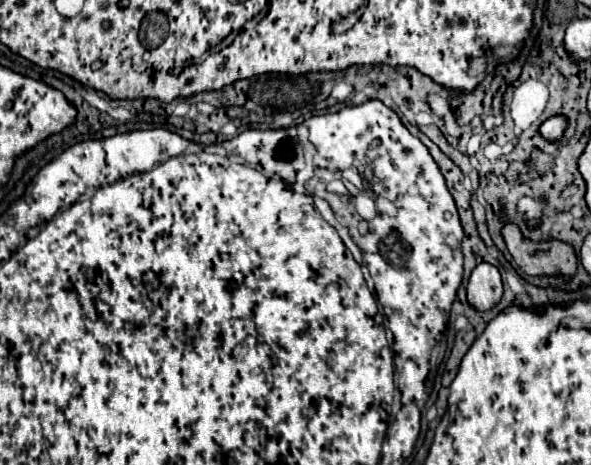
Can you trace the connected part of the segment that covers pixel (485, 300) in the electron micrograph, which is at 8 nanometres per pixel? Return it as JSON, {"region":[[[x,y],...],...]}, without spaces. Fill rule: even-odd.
{"region":[[[479,263],[467,283],[467,299],[479,311],[487,311],[499,303],[503,295],[499,269],[491,263]]]}

